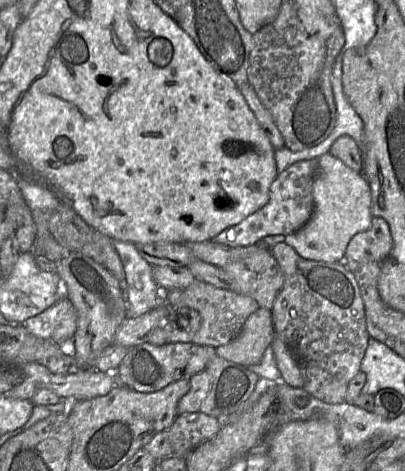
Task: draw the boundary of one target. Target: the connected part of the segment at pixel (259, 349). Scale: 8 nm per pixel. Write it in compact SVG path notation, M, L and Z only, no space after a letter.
M259 307L245 321L240 333L229 343L216 347L216 354L243 366L258 364L275 336L271 311Z

